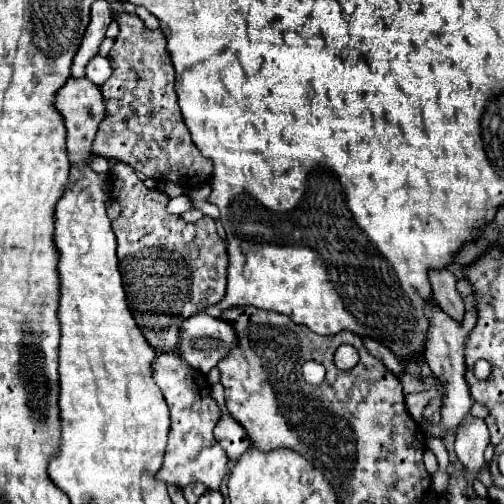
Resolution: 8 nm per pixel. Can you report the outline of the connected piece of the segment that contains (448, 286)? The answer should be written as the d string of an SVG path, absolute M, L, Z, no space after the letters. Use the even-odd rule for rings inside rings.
M430 269L428 279L432 285L432 299L456 321L464 317L464 301L456 291L456 277L448 269Z

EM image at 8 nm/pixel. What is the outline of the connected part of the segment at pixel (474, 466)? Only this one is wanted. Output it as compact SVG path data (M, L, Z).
M468 415L456 431L454 451L462 461L464 469L472 473L476 479L480 477L480 471L486 467L484 449L488 447L488 443L490 443L490 433L486 423L482 419Z

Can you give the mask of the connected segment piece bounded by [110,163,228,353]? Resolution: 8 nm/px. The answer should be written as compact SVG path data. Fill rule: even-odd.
M126 163L114 165L110 189L114 189L114 199L122 209L120 217L112 221L112 229L118 239L118 265L130 313L146 341L158 353L176 353L180 323L224 299L226 241L218 235L212 217L186 223L180 215L168 213L170 197L158 189L148 189Z

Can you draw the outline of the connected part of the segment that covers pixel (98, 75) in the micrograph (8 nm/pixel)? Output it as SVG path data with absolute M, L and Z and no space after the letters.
M96 55L92 59L92 63L88 63L88 67L86 67L86 77L96 85L106 83L110 79L110 75L112 75L112 67L110 67L110 61L106 57Z

